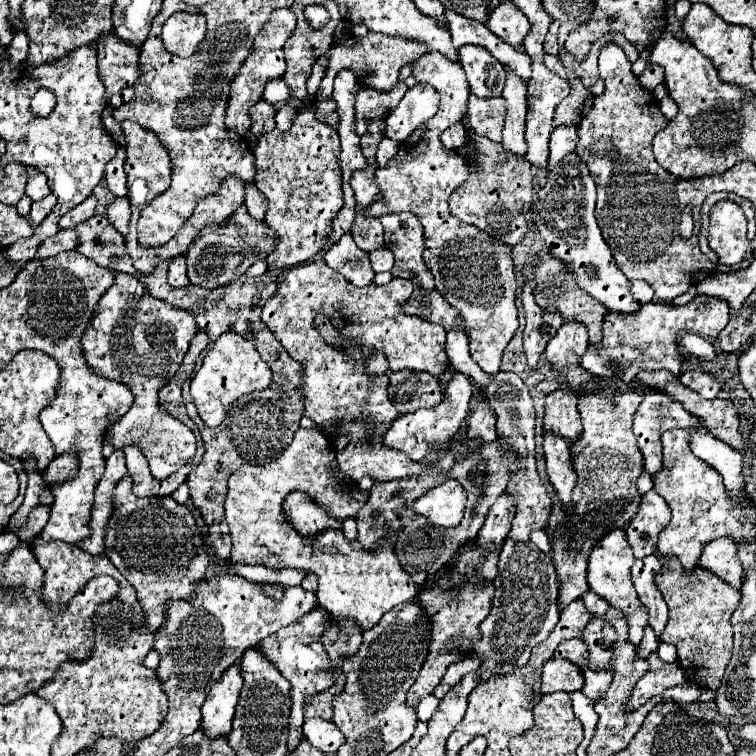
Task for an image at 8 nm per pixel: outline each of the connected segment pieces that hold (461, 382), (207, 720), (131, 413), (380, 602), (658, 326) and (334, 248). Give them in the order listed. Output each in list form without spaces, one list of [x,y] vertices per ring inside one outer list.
[[[454,374],[454,378],[450,380],[448,388],[446,388],[446,396],[444,402],[432,410],[418,410],[412,414],[404,414],[400,418],[396,418],[392,422],[392,426],[388,428],[388,432],[384,434],[384,444],[388,448],[400,450],[404,452],[410,460],[414,462],[424,462],[428,454],[444,450],[446,444],[456,436],[456,432],[460,430],[462,420],[468,416],[470,410],[470,398],[472,398],[472,384],[470,378],[466,374]]]
[[[232,664],[224,674],[222,680],[210,690],[210,696],[206,698],[202,706],[202,732],[206,738],[218,738],[228,736],[232,728],[234,708],[238,702],[238,694],[242,688],[242,676],[240,666]]]
[[[114,272],[114,284],[96,304],[94,316],[82,336],[86,364],[94,374],[118,380],[134,392],[132,408],[120,418],[120,422],[104,430],[104,440],[112,444],[114,450],[138,446],[148,458],[150,474],[156,480],[172,476],[196,454],[196,438],[192,430],[164,414],[158,406],[158,392],[182,364],[196,330],[198,326],[186,310],[152,298],[136,276]]]
[[[298,428],[292,444],[282,456],[262,466],[240,466],[228,478],[226,494],[226,522],[232,534],[230,562],[262,564],[272,568],[304,568],[318,576],[320,588],[316,592],[318,604],[326,608],[334,620],[348,620],[360,630],[370,630],[384,612],[394,606],[412,600],[418,594],[418,586],[402,572],[390,540],[378,544],[378,552],[366,552],[358,542],[348,542],[342,530],[326,530],[322,536],[304,538],[284,524],[282,500],[290,490],[302,490],[310,494],[322,508],[334,514],[340,522],[348,516],[356,516],[368,494],[362,492],[336,462],[332,442],[316,428]]]
[[[696,294],[692,302],[686,306],[674,306],[670,302],[648,302],[636,314],[620,314],[608,312],[604,320],[604,336],[598,348],[588,348],[582,366],[602,378],[610,378],[608,362],[620,364],[622,380],[632,380],[642,370],[668,370],[676,378],[682,376],[682,354],[678,352],[680,332],[692,332],[702,338],[714,340],[728,324],[728,302],[718,296]]]
[[[346,232],[336,244],[330,246],[324,262],[354,286],[368,286],[374,280],[374,270],[370,266],[368,254],[356,246],[350,232]]]

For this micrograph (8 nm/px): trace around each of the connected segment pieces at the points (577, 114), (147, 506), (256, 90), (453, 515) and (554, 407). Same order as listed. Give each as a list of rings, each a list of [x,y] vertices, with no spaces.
[[[546,56],[544,64],[546,64],[546,68],[554,70],[558,76],[562,76],[562,78],[566,78],[570,82],[570,94],[568,94],[568,98],[564,98],[558,104],[556,112],[554,112],[554,126],[580,124],[588,116],[588,112],[592,110],[590,92],[586,92],[584,84],[578,80],[578,76],[574,76],[574,72],[566,70],[558,58]]]
[[[124,476],[116,484],[112,500],[114,500],[112,502],[114,512],[112,512],[112,518],[106,528],[104,554],[118,568],[118,572],[122,572],[122,576],[126,576],[126,580],[136,588],[138,602],[140,602],[144,618],[146,618],[146,622],[144,622],[146,632],[156,632],[156,628],[164,620],[162,608],[168,600],[190,600],[194,596],[196,584],[206,574],[210,556],[204,548],[204,540],[202,540],[202,534],[196,526],[192,512],[184,504],[178,504],[174,498],[170,498],[170,496],[166,496],[166,498],[156,498],[156,496],[154,498],[136,498],[130,490],[130,476]]]
[[[278,8],[270,14],[268,22],[262,26],[258,40],[254,40],[252,46],[252,54],[248,56],[248,60],[242,64],[242,68],[238,70],[238,76],[234,76],[232,84],[230,84],[230,94],[228,94],[228,108],[226,108],[226,128],[234,130],[238,134],[246,134],[250,130],[250,116],[248,110],[262,98],[264,86],[268,80],[280,78],[282,72],[286,70],[284,64],[284,52],[282,46],[284,42],[290,38],[290,34],[296,28],[296,16],[290,8]]]
[[[446,480],[432,488],[428,494],[414,502],[418,514],[426,516],[432,524],[452,528],[458,526],[466,506],[466,492],[458,480]]]
[[[554,390],[546,396],[546,416],[544,430],[566,438],[574,444],[582,434],[580,414],[578,414],[578,396],[572,390]]]

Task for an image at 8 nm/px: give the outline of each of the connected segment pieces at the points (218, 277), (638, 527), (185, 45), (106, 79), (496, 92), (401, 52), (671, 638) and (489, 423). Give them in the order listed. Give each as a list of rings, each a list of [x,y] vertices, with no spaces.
[[[240,206],[232,216],[230,224],[220,228],[220,226],[210,226],[202,232],[198,240],[192,242],[192,246],[186,252],[186,264],[188,264],[188,278],[196,286],[204,288],[218,288],[234,282],[240,278],[256,260],[266,258],[274,248],[278,246],[278,236],[276,232],[266,224],[254,220],[246,206]]]
[[[654,490],[646,492],[642,496],[638,514],[634,516],[634,520],[630,520],[626,528],[628,544],[634,550],[636,558],[644,558],[656,552],[658,534],[668,526],[668,522],[670,522],[670,508],[666,500]]]
[[[176,12],[162,28],[162,42],[170,53],[188,58],[195,53],[206,31],[206,18],[202,14]]]
[[[104,34],[98,42],[98,68],[100,80],[106,86],[106,98],[110,100],[110,96],[134,86],[138,80],[138,48],[130,48],[130,44],[118,40],[114,34]]]
[[[468,44],[466,48],[460,48],[458,56],[460,56],[458,62],[466,72],[470,92],[474,96],[478,98],[502,96],[506,70],[502,68],[502,64],[498,64],[498,60],[494,60],[494,56],[490,56],[490,52],[486,52],[486,48],[474,48]]]
[[[368,32],[364,38],[358,38],[354,34],[346,34],[344,40],[336,46],[332,46],[332,54],[330,54],[330,64],[328,64],[328,72],[320,84],[320,90],[316,94],[316,100],[330,100],[332,98],[332,82],[334,76],[348,68],[352,70],[362,86],[368,88],[376,88],[380,92],[390,90],[396,82],[398,82],[398,72],[404,64],[416,60],[418,56],[422,56],[426,52],[426,44],[418,42],[418,40],[406,40],[406,38],[398,38],[398,36],[386,36],[380,32]]]
[[[678,560],[662,562],[666,564],[666,572],[656,576],[656,586],[662,592],[670,612],[662,642],[678,648],[678,664],[686,672],[688,682],[694,682],[700,688],[718,688],[732,656],[730,616],[740,604],[740,592],[734,592],[734,588],[704,568],[696,568],[694,572],[686,574],[682,568],[678,568]]]
[[[474,402],[468,418],[468,436],[480,442],[494,442],[496,436],[496,414],[486,402]]]

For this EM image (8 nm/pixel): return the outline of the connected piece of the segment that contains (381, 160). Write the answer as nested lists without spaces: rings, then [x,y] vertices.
[[[382,138],[380,146],[378,146],[378,156],[376,156],[376,158],[378,158],[378,166],[380,166],[380,168],[386,168],[388,162],[394,158],[396,150],[398,150],[398,144],[396,144],[394,140]]]

